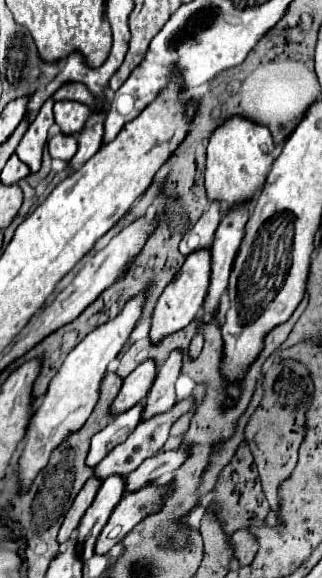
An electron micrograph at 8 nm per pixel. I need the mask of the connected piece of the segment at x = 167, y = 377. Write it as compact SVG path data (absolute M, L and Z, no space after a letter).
M175 350L175 354L171 354L165 360L165 364L159 368L159 372L153 380L153 386L143 400L141 420L149 420L157 414L169 412L171 406L175 406L175 402L177 402L175 380L177 380L179 370L181 370L181 360L183 360L183 352Z

